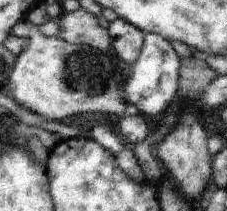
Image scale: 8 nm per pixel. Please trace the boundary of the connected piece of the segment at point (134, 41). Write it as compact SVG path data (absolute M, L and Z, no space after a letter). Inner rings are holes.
M120 17L110 22L107 30L112 40L112 51L118 55L124 66L131 66L145 45L145 32Z

